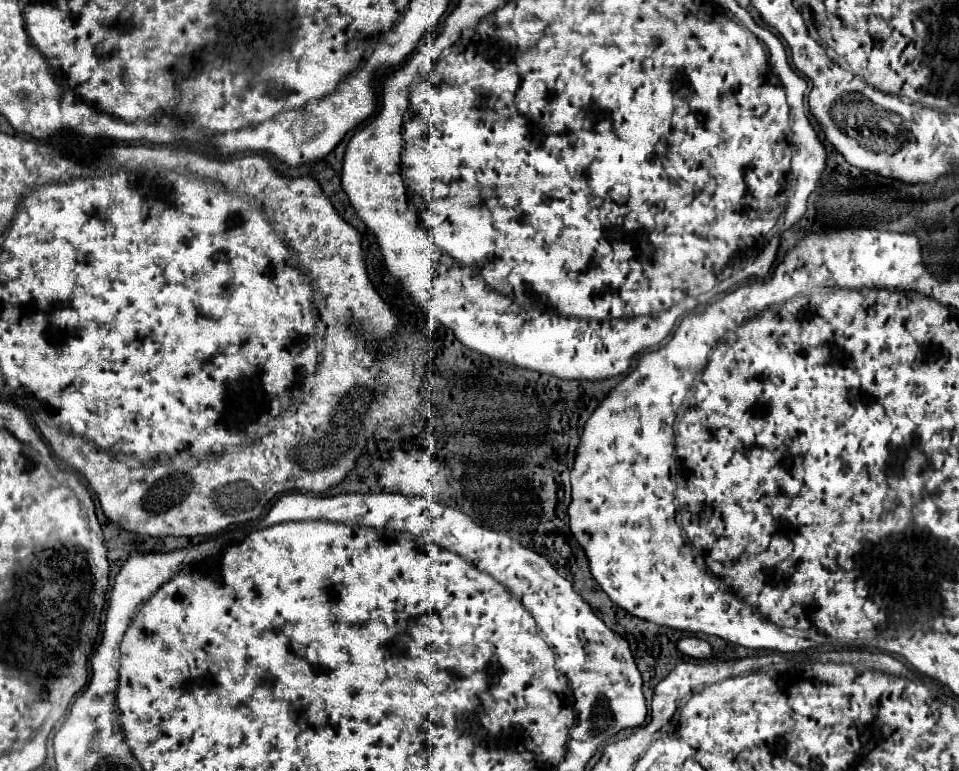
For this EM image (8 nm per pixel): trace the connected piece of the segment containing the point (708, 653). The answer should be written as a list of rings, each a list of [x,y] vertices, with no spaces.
[[[700,638],[678,640],[678,650],[692,656],[692,658],[700,658],[700,660],[712,660],[714,658],[712,646],[706,640],[700,640]]]

